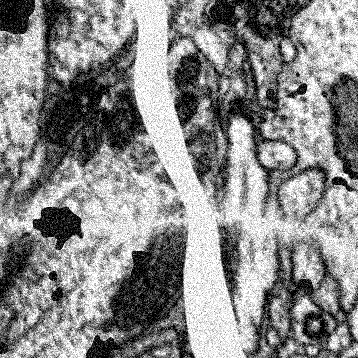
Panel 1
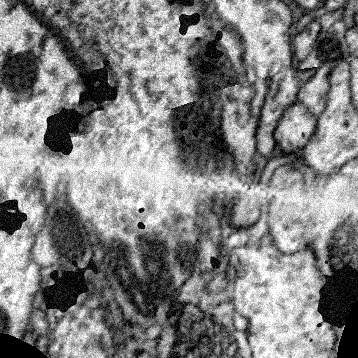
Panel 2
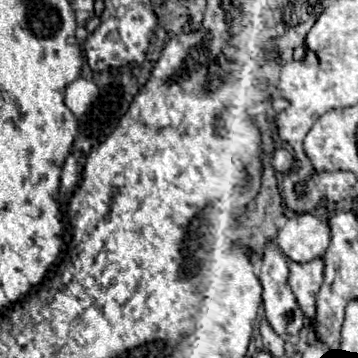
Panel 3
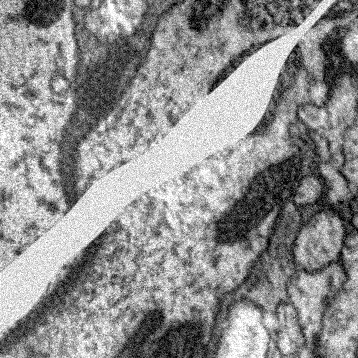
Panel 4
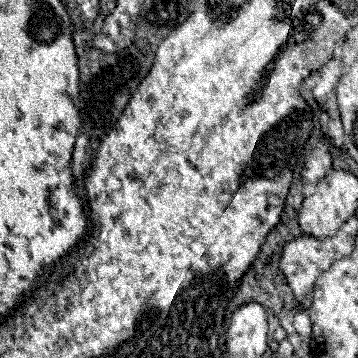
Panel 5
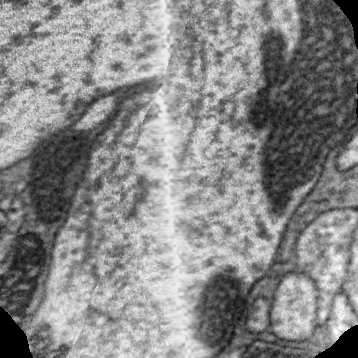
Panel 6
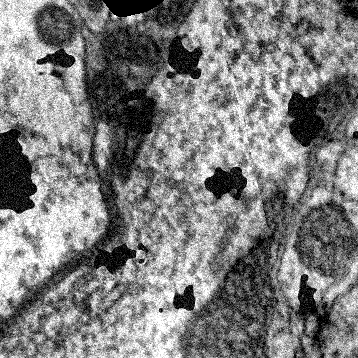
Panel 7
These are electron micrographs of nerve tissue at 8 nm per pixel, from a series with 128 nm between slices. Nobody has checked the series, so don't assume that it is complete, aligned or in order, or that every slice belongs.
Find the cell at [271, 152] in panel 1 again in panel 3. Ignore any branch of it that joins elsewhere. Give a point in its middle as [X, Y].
[282, 160]

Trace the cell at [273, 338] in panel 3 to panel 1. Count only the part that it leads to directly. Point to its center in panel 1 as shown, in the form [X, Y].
[280, 317]

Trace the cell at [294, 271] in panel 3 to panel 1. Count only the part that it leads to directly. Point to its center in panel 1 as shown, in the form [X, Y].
[327, 296]

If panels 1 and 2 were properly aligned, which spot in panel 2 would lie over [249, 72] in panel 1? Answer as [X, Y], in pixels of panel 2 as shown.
[203, 296]

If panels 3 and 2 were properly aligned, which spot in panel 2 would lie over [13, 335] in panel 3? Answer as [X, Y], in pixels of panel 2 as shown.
[66, 2]

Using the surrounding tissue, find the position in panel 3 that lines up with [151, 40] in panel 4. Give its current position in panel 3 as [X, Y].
[157, 60]

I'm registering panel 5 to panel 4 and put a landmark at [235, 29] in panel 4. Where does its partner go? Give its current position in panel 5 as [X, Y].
[240, 54]

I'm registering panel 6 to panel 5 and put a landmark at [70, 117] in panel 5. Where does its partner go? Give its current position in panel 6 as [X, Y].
[58, 121]

